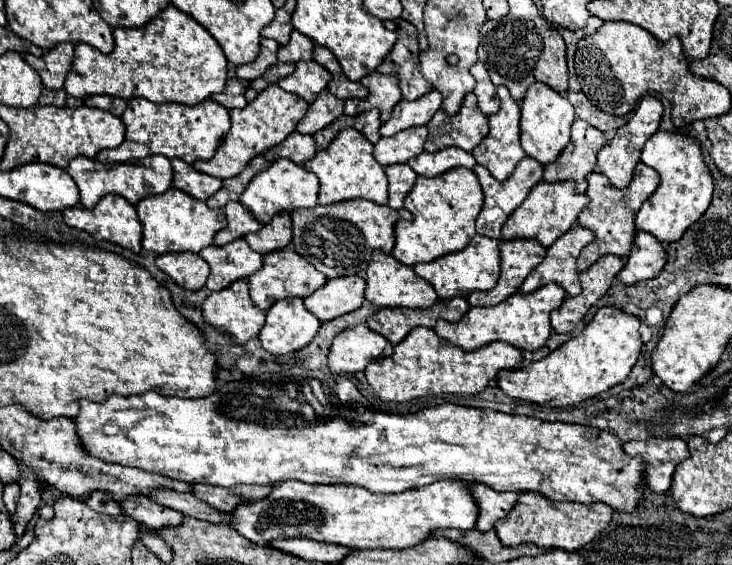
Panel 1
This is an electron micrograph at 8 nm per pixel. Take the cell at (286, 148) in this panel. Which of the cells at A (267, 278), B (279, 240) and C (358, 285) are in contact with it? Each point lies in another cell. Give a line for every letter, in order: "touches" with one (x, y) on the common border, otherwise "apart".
A: apart
B: apart
C: apart

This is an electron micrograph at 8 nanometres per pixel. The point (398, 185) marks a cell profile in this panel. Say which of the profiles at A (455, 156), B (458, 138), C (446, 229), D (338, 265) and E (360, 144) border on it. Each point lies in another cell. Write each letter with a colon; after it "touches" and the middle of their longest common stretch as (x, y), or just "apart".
A: touches (412, 169)
B: apart
C: touches (409, 192)
D: touches (394, 208)
E: touches (387, 185)

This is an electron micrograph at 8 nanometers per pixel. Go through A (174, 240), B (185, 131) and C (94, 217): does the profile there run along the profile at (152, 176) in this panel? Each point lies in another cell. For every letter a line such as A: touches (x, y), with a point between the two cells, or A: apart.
A: touches (152, 195)
B: touches (132, 160)
C: touches (107, 194)

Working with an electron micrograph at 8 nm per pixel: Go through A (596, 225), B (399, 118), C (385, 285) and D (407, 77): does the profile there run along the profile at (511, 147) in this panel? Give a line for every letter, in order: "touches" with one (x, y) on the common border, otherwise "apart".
A: apart
B: apart
C: apart
D: apart

